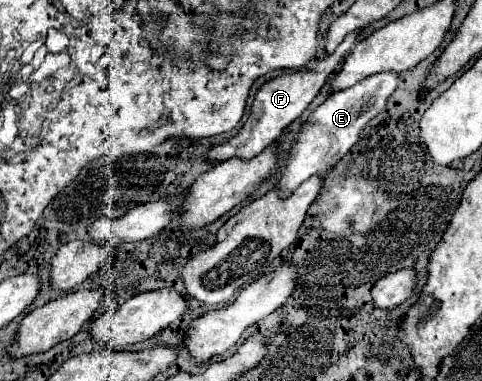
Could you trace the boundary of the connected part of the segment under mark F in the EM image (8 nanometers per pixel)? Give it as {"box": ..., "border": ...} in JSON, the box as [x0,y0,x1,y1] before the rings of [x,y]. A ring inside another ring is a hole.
{"box":[206,33,358,163],"border":[[[350,33],[338,47],[332,55],[324,57],[314,69],[306,69],[306,71],[296,71],[296,73],[282,73],[274,79],[268,79],[256,93],[254,101],[252,101],[252,109],[250,109],[250,117],[248,121],[244,123],[244,127],[226,143],[220,143],[220,145],[212,145],[208,151],[206,151],[206,161],[208,163],[222,163],[222,161],[228,161],[232,157],[238,157],[238,159],[252,159],[256,157],[258,153],[262,153],[268,145],[272,145],[274,141],[280,139],[282,131],[302,115],[302,111],[312,103],[312,99],[318,95],[318,91],[322,89],[322,85],[328,81],[328,77],[336,71],[336,67],[340,65],[340,61],[352,51],[354,43],[356,43],[356,35],[358,33]]]}

